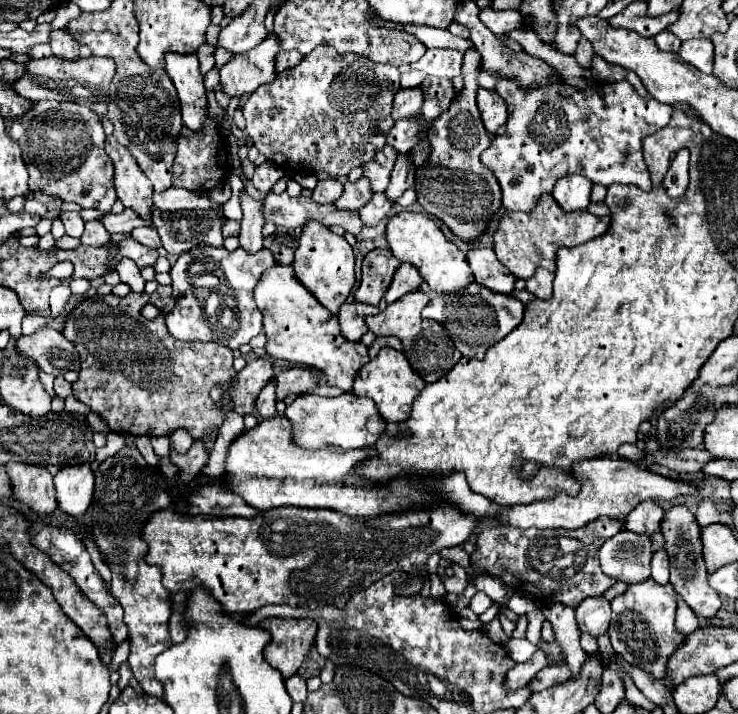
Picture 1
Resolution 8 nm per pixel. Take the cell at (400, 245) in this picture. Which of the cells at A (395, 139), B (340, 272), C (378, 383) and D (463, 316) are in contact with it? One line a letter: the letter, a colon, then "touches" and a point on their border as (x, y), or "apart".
A: apart
B: apart
C: apart
D: touches (455, 291)

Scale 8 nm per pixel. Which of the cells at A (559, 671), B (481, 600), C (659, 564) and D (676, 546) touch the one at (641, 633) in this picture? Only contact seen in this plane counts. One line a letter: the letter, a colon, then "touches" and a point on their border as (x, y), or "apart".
A: apart
B: apart
C: touches (658, 582)
D: touches (673, 586)

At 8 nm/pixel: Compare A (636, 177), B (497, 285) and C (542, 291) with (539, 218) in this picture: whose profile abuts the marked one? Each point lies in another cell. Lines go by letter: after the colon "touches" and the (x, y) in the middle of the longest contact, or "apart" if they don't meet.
A: touches (530, 209)
B: touches (503, 264)
C: touches (536, 271)

